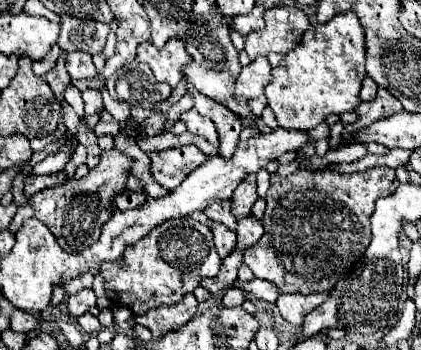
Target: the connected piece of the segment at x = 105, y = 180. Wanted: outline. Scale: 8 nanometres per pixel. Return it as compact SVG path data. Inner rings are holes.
M106 150L100 154L98 166L94 166L84 178L68 180L56 188L46 188L28 200L34 210L34 216L42 220L58 244L68 252L80 252L82 248L96 242L96 230L112 216L112 198L126 192L126 178L130 176L132 158L118 150Z

